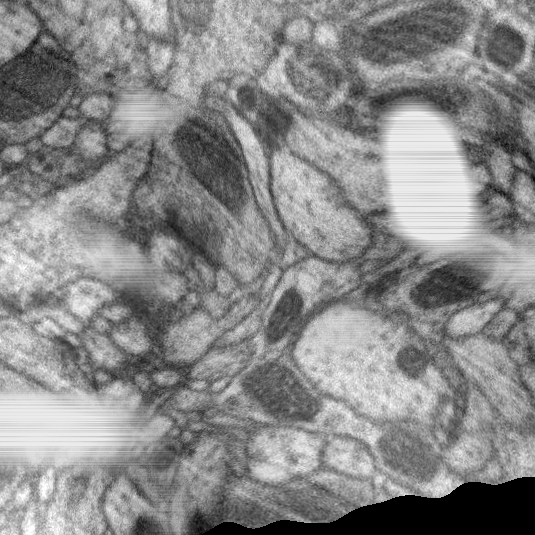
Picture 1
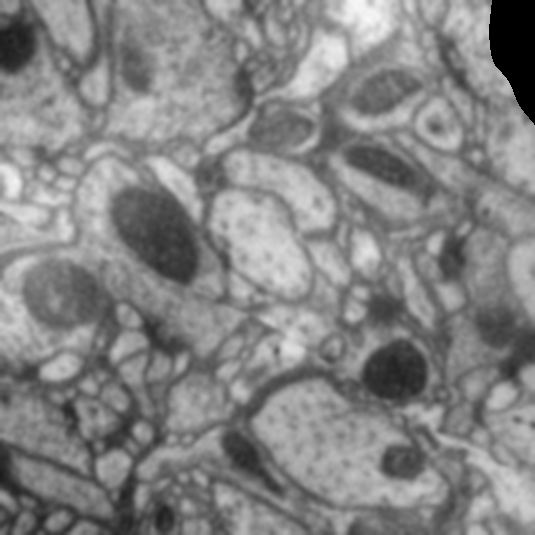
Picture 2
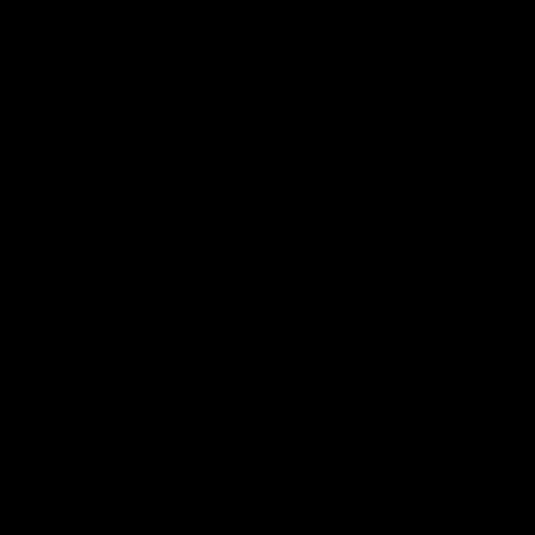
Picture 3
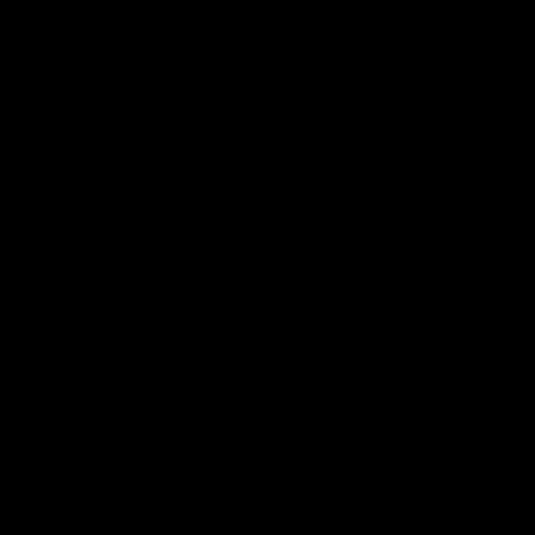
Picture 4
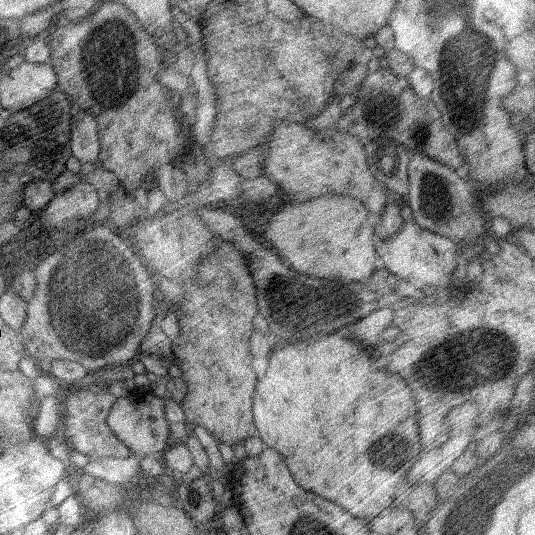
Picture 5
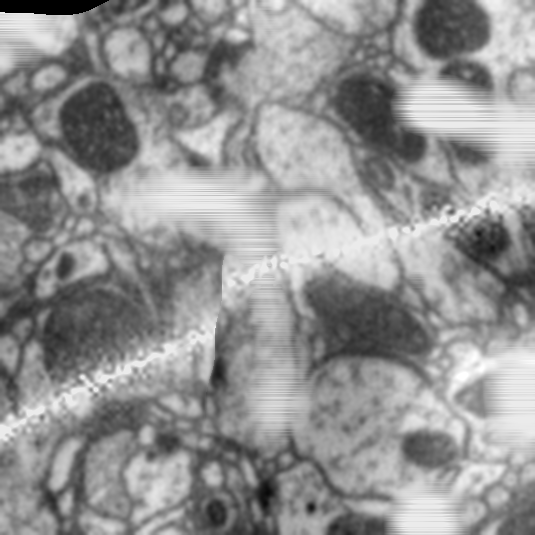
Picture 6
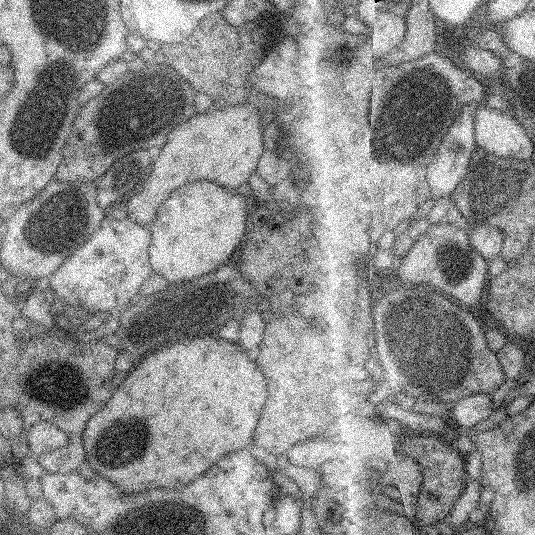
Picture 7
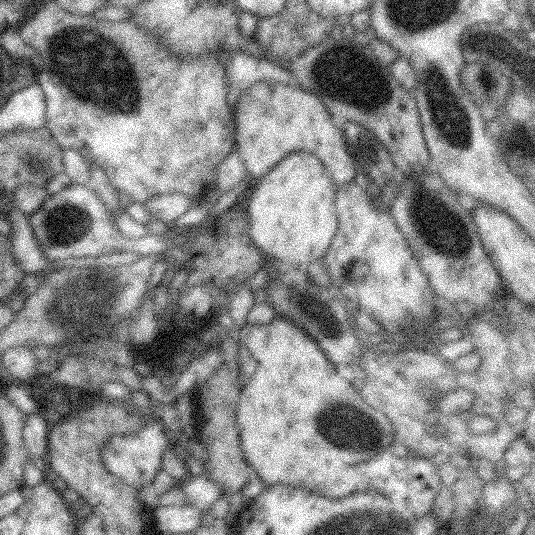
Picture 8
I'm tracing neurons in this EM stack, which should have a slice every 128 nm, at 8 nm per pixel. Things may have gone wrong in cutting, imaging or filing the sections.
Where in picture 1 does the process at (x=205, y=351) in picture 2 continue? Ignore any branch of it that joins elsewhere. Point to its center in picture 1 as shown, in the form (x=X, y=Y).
(x=221, y=16)

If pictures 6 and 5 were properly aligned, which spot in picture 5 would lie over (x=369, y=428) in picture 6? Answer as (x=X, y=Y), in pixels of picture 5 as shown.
(x=323, y=423)

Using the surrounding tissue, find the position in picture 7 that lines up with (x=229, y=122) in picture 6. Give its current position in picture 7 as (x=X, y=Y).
(x=279, y=78)

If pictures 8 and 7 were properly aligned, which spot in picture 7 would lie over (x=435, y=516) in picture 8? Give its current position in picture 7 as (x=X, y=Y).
(x=48, y=534)

